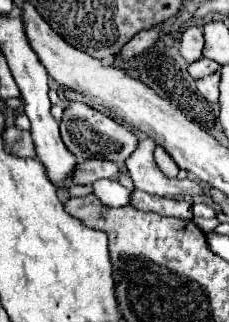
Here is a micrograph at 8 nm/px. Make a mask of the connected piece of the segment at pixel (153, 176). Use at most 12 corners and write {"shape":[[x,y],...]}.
{"shape":[[141,138],[125,160],[135,188],[175,198],[195,196],[195,180],[167,178],[155,166],[155,142]]}

